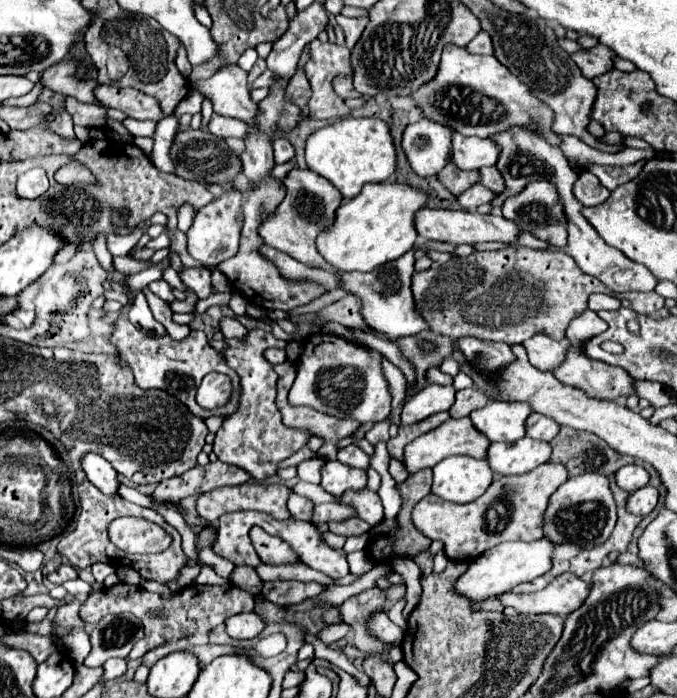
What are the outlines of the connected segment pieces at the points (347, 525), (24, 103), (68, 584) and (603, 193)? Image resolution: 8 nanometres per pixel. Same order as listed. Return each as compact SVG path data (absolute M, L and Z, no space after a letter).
M350 518L350 520L342 522L342 524L330 522L330 530L332 530L334 534L340 534L340 536L350 538L350 536L358 536L358 534L370 532L370 526L368 526L364 520L360 520L360 518Z
M38 81L28 94L18 98L9 98L1 103L3 106L28 107L38 101L39 95L43 89L42 83Z
M76 578L76 580L66 580L62 586L68 590L70 596L76 596L76 594L90 594L90 592L92 592L90 584L84 582L84 580L80 580L80 578Z
M582 172L578 182L574 184L574 196L584 206L598 206L610 196L610 192L600 184L600 180L592 172Z

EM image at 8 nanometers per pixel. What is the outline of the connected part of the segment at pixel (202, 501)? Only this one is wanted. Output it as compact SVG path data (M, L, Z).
M246 482L240 486L222 486L222 488L214 488L206 494L200 494L196 500L196 512L206 520L208 528L218 528L216 522L222 514L232 512L232 510L258 510L258 512L266 512L272 518L278 520L286 520L290 518L290 512L286 508L286 500L290 496L290 488L286 484L254 484L254 482Z

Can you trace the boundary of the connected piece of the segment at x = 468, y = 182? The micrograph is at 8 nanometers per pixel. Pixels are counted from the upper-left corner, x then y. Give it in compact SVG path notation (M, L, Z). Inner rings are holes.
M448 162L440 172L438 172L438 180L456 196L460 196L464 190L468 190L470 186L474 186L478 182L478 170L470 170L464 172L458 166L454 166L452 162Z

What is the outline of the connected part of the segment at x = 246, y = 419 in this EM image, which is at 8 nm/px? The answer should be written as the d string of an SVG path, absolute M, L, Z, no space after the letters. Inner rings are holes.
M250 330L246 340L228 340L228 350L224 350L226 362L238 372L240 382L242 382L242 396L240 396L240 406L234 416L228 416L222 424L222 428L216 432L214 440L214 454L226 462L234 464L250 474L252 480L262 482L278 472L278 464L304 448L310 440L310 432L298 430L298 428L288 428L282 424L282 416L276 408L276 372L264 357L264 350L274 346L274 348L284 348L286 342L274 338L270 332L264 330Z

